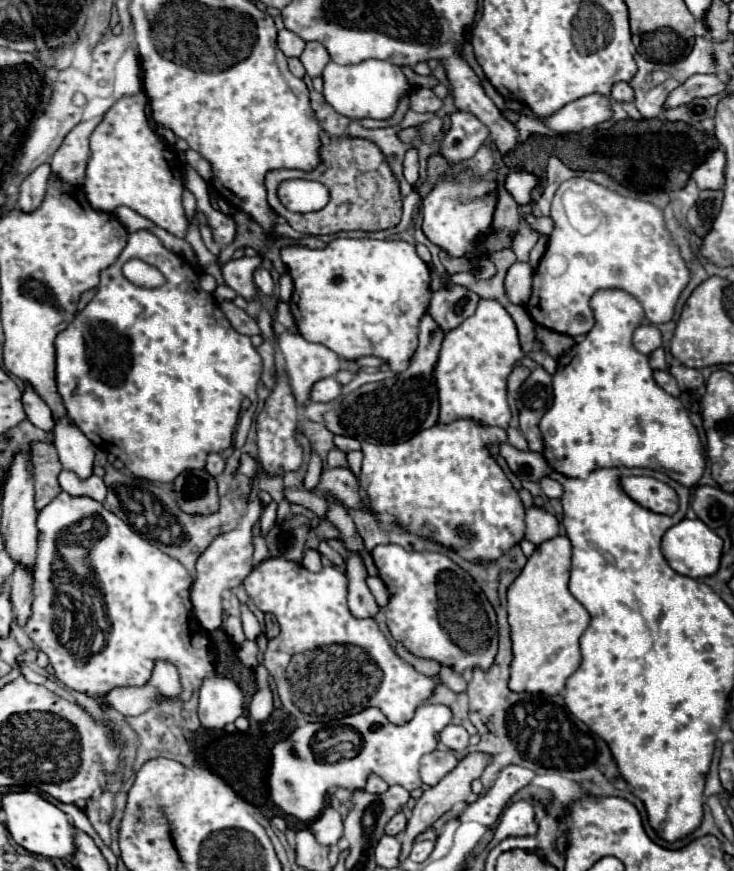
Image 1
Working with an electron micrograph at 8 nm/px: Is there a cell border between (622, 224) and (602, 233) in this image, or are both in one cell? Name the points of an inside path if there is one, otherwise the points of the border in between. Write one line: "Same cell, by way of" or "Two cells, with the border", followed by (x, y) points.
Same cell, by way of (611, 228)

